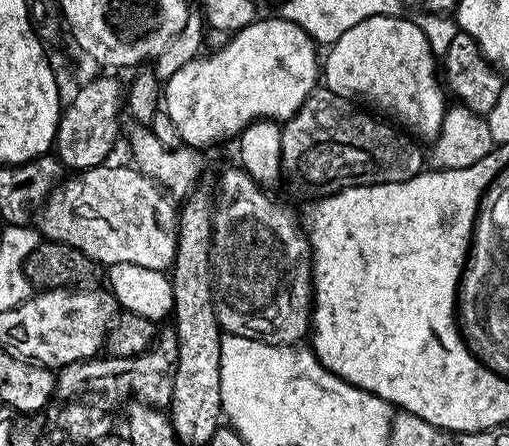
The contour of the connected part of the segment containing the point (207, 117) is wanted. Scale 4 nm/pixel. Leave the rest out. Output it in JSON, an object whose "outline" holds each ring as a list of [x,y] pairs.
{"outline":[[[261,16],[230,38],[233,39],[214,54],[194,58],[163,82],[163,109],[169,113],[171,120],[175,120],[175,128],[179,128],[179,136],[186,147],[202,148],[220,138],[236,139],[250,122],[284,120],[295,116],[295,112],[299,112],[302,104],[318,89],[319,46],[311,35],[299,28],[299,24],[280,16]]]}

